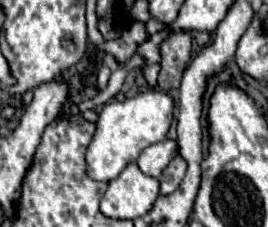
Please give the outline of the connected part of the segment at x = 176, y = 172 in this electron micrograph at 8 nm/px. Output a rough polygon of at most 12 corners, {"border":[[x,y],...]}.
{"border":[[176,156],[160,176],[160,196],[172,194],[186,174],[186,162]]}

